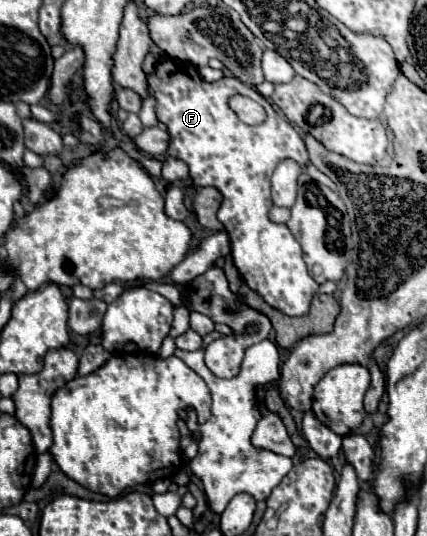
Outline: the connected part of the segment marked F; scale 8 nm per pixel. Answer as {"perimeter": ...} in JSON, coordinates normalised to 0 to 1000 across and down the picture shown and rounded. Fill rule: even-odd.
{"perimeter":[[[377,106],[349,140],[349,162],[368,185],[368,226],[386,229],[405,256],[391,285],[443,308],[452,345],[504,349],[522,364],[508,409],[536,435],[541,476],[569,524],[667,588],[714,588],[747,532],[719,509],[705,457],[672,420],[644,420],[625,405],[639,386],[635,326],[644,312],[667,297],[686,297],[700,308],[714,308],[724,297],[700,248],[667,218],[644,211],[635,192],[611,181],[597,162],[550,144],[489,155],[461,136],[461,125],[438,114]],[[546,177],[574,177],[602,188],[625,207],[625,222],[611,233],[569,229],[536,200]]]}

